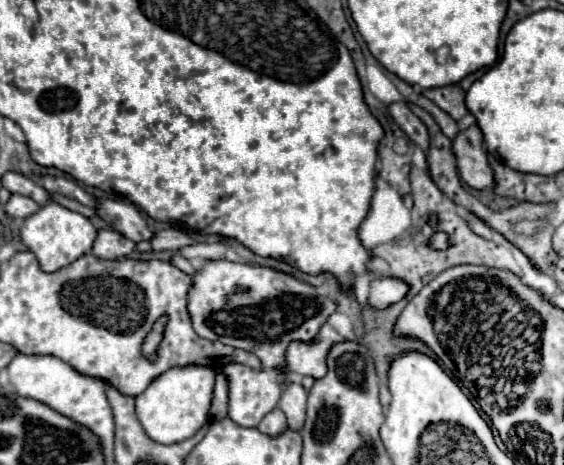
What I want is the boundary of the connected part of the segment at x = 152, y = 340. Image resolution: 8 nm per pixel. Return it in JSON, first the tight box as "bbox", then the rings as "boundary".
{"bbox":[144,318,166,358],"boundary":[[[160,318],[160,320],[154,324],[154,328],[150,330],[150,334],[148,334],[146,342],[144,342],[144,356],[148,356],[148,358],[154,358],[156,346],[158,346],[158,342],[160,342],[160,338],[162,338],[164,324],[166,324],[166,318]]]}

